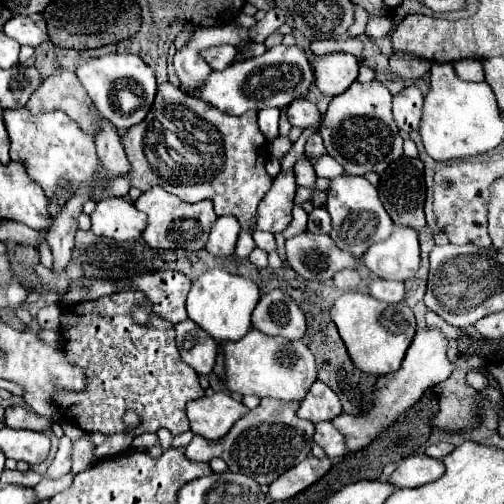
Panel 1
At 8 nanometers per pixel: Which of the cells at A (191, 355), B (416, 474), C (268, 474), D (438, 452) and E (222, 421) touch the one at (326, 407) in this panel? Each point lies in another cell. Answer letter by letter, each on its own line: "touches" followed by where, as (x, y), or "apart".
A: apart
B: apart
C: touches (302, 417)
D: apart
E: apart

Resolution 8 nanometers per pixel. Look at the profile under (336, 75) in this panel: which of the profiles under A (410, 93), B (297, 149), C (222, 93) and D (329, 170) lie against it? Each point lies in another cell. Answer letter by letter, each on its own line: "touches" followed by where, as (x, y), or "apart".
A: apart
B: apart
C: touches (313, 74)
D: apart

